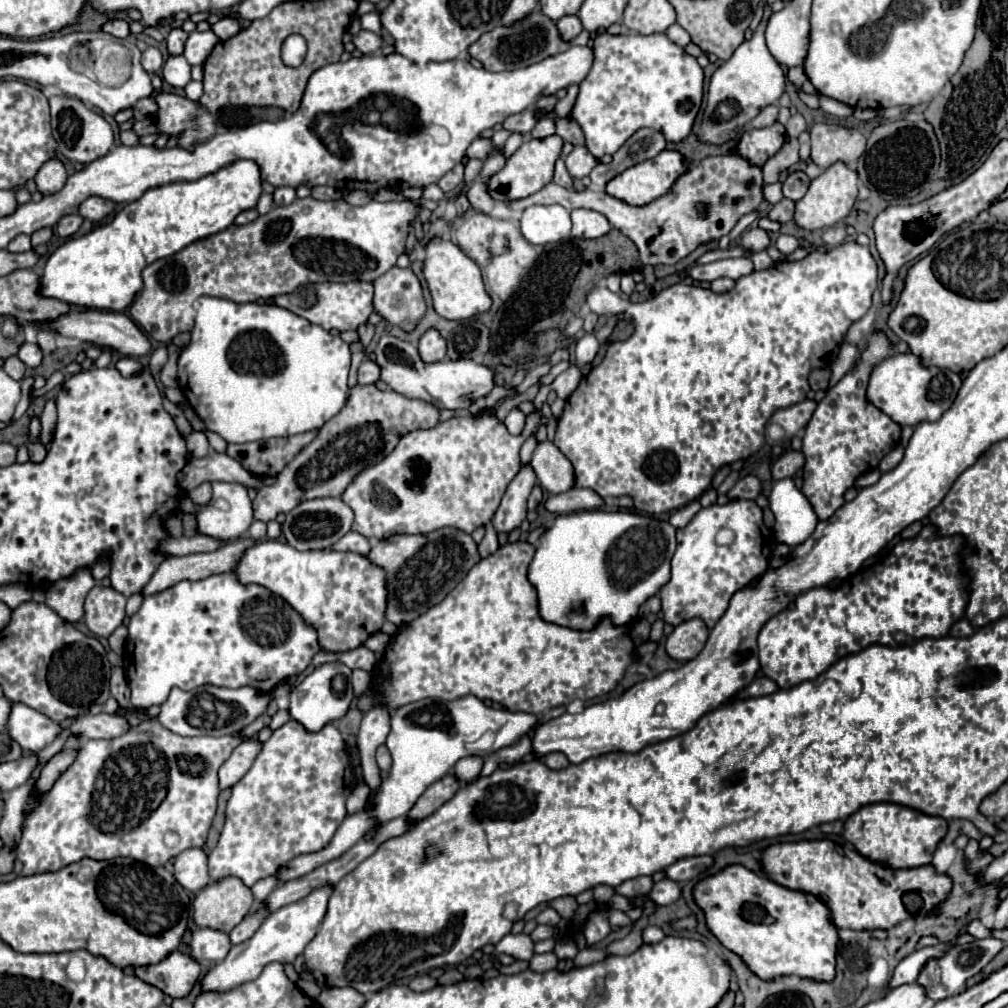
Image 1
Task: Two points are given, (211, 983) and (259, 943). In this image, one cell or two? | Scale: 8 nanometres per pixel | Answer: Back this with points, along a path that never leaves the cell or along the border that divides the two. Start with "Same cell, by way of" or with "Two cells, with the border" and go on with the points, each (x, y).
Same cell, by way of (221, 974)

